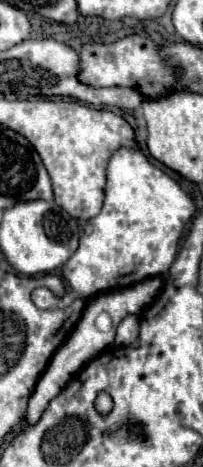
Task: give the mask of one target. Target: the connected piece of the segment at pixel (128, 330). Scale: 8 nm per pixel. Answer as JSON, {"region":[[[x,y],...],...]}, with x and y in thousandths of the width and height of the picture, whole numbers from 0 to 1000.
{"region":[[[631,675],[571,704],[571,734],[581,739],[660,739],[680,726],[680,704],[690,704],[690,683]]]}

